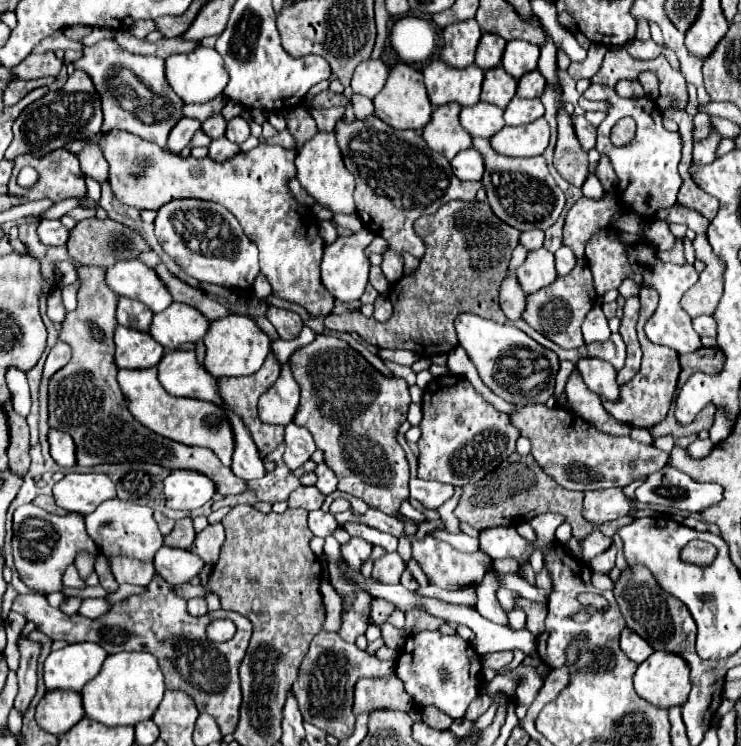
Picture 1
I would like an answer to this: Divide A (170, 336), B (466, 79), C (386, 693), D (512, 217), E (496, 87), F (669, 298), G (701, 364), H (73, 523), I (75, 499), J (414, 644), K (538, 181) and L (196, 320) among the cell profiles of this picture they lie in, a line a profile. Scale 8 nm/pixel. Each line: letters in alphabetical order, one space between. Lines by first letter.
A L
B
C
D K
E
F
G
H
I
J

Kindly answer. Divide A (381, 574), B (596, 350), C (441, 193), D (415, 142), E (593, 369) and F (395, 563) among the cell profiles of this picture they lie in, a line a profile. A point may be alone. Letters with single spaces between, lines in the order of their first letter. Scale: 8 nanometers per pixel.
A F
B
C D
E

